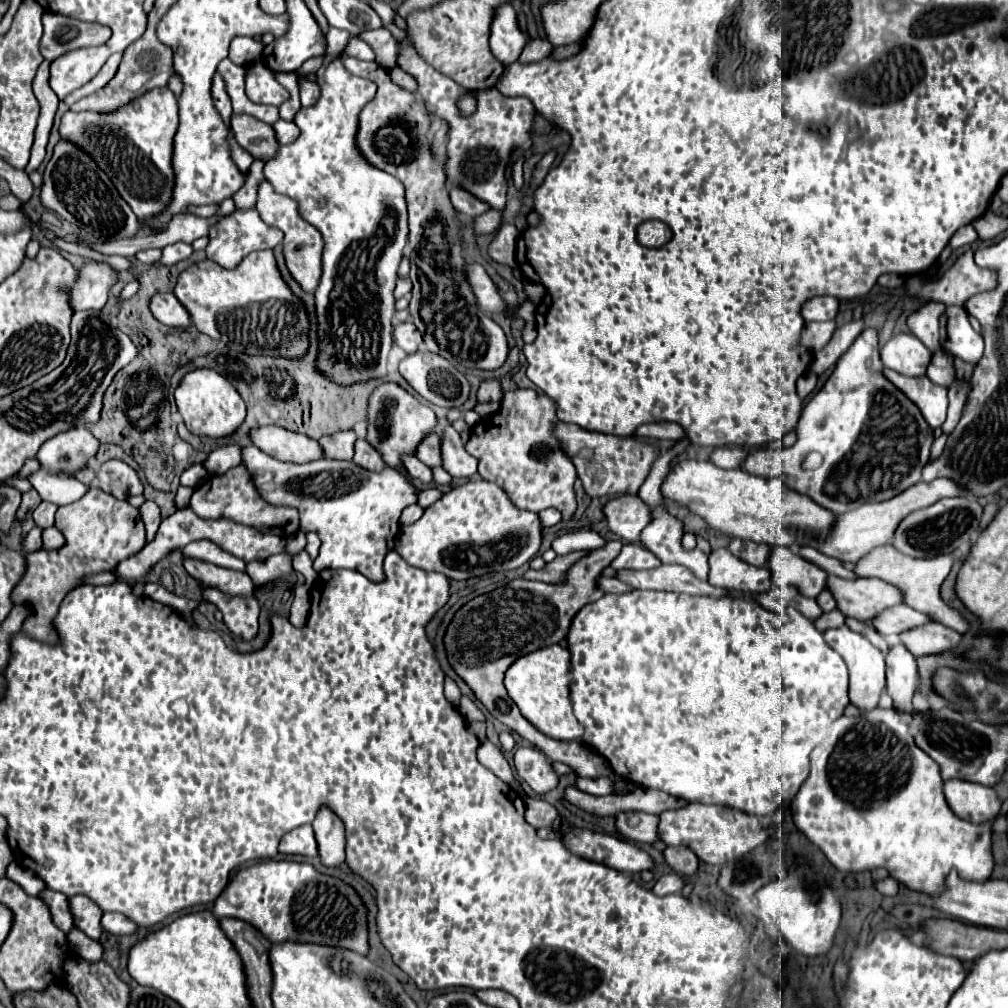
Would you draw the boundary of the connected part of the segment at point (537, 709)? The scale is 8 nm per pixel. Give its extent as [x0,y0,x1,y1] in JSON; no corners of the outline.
[504,645,582,741]

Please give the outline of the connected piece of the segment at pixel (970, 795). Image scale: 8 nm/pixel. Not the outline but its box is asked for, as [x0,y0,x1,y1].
[944,779,1002,823]

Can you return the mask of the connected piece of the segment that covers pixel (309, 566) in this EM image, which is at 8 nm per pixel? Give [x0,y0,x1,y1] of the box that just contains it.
[292,550,318,587]

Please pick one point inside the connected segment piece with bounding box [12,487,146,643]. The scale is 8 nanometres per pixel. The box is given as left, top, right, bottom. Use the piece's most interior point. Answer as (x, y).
(100, 530)

